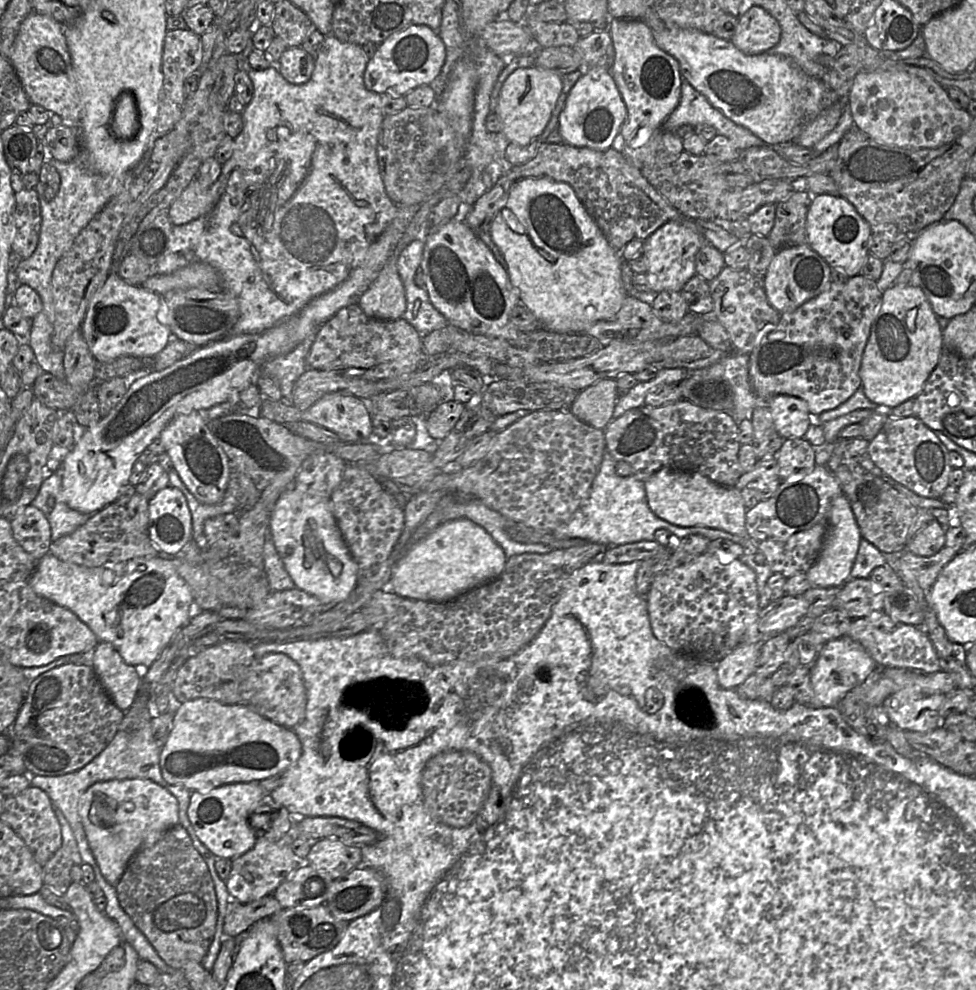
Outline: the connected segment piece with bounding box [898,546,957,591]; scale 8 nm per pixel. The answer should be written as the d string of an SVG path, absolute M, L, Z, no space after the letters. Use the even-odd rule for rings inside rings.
M943 547L932 556L918 556L910 551L903 551L899 556L900 576L915 580L924 590L929 591L943 567L957 553L948 547Z

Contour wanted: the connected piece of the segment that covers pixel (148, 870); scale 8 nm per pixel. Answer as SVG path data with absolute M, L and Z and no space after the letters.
M181 825L167 830L154 845L139 850L129 861L115 888L122 909L166 964L182 970L189 961L202 962L216 930L216 892L205 861Z

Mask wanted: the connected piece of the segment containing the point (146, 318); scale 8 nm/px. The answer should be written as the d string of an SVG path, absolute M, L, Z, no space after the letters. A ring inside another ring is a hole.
M109 272L102 287L92 296L80 331L96 361L121 356L154 358L174 337L162 312L162 296L141 285L128 284Z

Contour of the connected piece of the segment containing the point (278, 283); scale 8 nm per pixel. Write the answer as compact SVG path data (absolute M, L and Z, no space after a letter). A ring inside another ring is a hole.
M333 35L325 36L315 59L311 79L305 84L289 83L273 66L262 71L250 69L247 72L253 84L253 98L241 113L243 130L234 139L232 156L222 165L221 174L216 181L216 197L211 208L206 214L187 224L173 226L164 254L155 266L151 266L151 275L170 274L195 262L204 262L214 267L222 281L221 291L234 294L239 302L239 318L228 335L263 332L292 317L314 298L339 286L363 262L369 247L397 214L398 207L386 193L377 159L378 136L385 117L382 98L380 94L369 91L364 85L363 75L369 58L361 46L341 42Z

